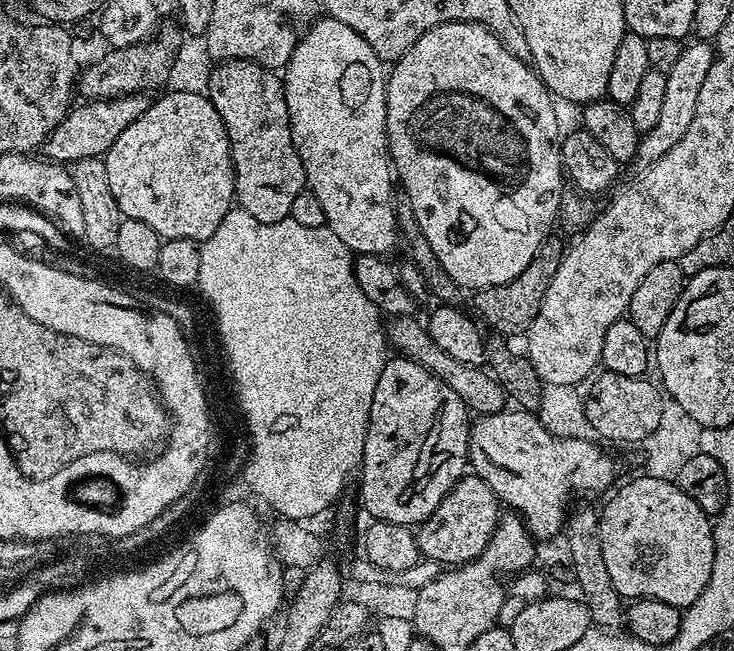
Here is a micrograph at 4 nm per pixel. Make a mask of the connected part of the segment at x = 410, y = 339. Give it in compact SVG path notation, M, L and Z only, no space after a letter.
M412 314L395 317L386 328L387 343L391 347L393 344L399 355L405 356L410 362L418 362L418 366L422 366L422 370L430 370L430 374L434 374L434 378L446 382L446 386L450 386L450 390L454 390L454 394L458 394L458 398L462 398L469 413L488 416L491 412L505 411L506 393L500 387L500 383L494 379L491 371L475 364L457 362L455 358L450 358L450 354L445 354L434 343L434 338L430 338L427 327L421 321L419 324L415 318L416 316Z

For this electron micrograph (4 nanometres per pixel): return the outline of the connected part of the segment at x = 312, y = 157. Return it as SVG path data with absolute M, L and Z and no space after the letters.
M320 18L294 46L282 79L294 150L298 150L298 158L302 158L307 191L318 198L322 214L326 214L326 227L334 230L354 254L387 257L387 252L395 250L396 240L398 244L398 229L392 196L394 169L392 157L388 155L386 130L385 65L350 26L331 18Z

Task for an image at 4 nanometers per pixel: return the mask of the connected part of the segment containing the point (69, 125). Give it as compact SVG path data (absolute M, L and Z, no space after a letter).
M147 95L115 96L113 100L88 100L77 103L62 122L48 135L42 145L42 152L49 160L57 162L75 162L82 158L103 157L114 146L114 138L130 126L146 111L150 100Z

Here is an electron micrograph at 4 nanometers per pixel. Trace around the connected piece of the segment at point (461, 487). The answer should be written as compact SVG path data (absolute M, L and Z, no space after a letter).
M475 474L461 476L446 498L438 502L434 514L430 514L430 518L423 520L415 529L421 557L442 566L469 564L482 550L486 550L501 515L501 501L496 499L494 490L486 486L482 477Z

